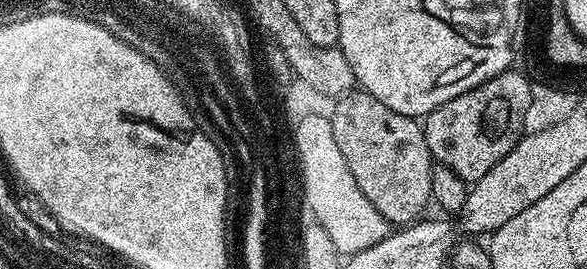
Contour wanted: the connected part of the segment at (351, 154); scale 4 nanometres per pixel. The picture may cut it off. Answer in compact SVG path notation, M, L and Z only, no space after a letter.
M353 91L341 96L333 113L330 113L333 140L344 154L349 172L355 177L364 197L371 201L372 207L380 213L387 224L403 227L414 223L423 213L426 205L432 201L431 181L434 162L428 149L423 126L413 117L406 114L396 114L382 101L377 101L363 91Z

